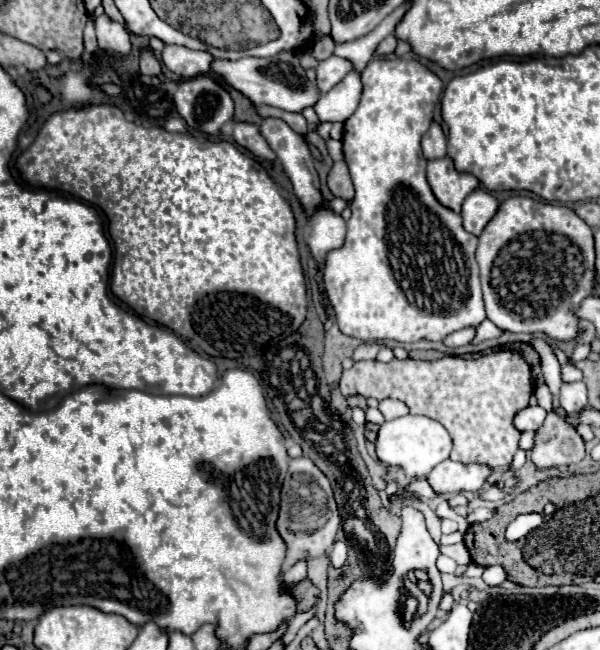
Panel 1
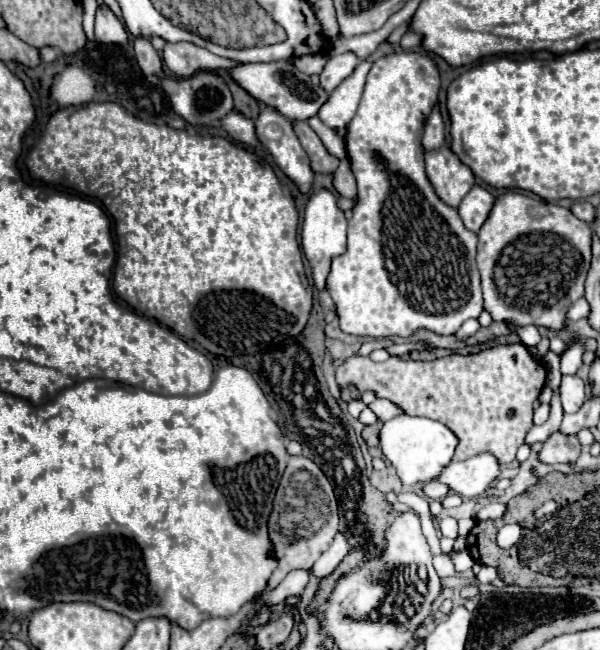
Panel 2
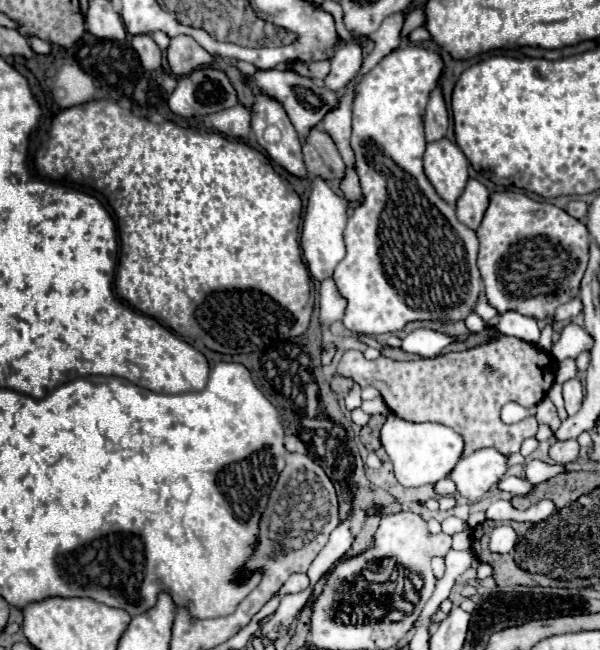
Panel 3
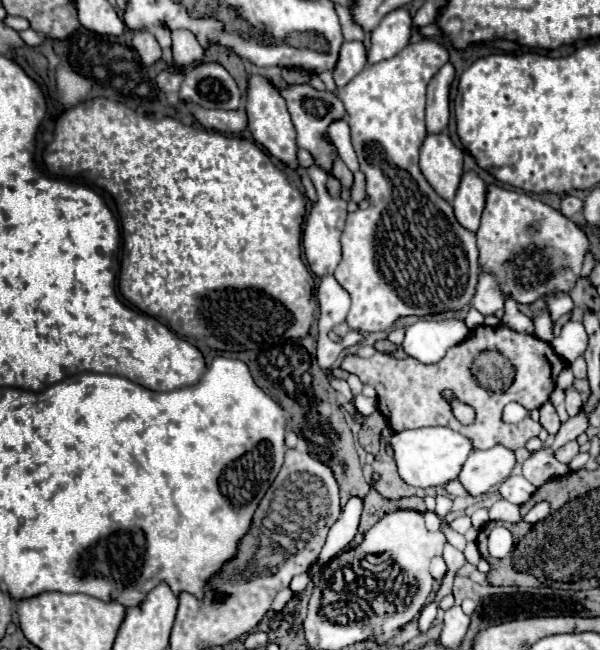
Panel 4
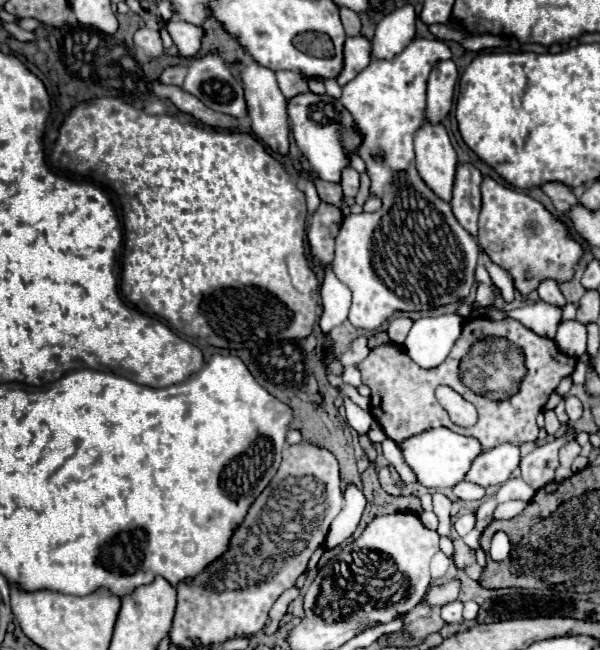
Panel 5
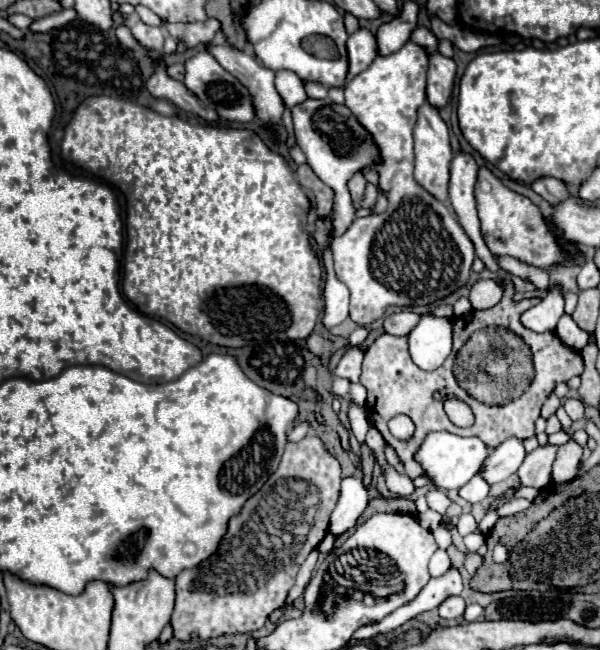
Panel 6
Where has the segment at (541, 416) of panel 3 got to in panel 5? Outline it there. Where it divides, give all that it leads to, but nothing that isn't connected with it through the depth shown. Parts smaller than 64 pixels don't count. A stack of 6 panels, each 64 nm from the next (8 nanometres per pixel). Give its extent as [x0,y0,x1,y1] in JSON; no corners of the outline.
[544,410,560,436]

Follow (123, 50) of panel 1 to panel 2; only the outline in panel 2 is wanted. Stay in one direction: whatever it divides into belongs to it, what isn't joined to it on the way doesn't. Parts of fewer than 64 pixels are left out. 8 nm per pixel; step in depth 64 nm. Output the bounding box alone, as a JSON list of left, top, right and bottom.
[96,6,128,44]

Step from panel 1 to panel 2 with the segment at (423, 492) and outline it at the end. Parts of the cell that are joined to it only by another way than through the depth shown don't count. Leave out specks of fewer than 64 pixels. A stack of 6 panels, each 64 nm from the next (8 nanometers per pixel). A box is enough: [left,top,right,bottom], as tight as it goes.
[422,482,448,498]

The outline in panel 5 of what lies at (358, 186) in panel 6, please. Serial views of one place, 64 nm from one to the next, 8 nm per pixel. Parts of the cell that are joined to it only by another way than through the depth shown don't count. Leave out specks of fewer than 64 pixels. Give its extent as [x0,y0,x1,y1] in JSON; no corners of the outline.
[342,168,358,202]

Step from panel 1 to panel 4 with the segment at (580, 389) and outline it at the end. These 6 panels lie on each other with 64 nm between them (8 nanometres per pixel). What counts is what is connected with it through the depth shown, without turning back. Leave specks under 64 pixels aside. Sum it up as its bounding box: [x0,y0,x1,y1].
[566,386,582,416]

